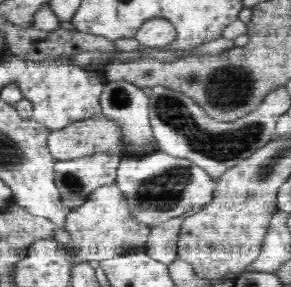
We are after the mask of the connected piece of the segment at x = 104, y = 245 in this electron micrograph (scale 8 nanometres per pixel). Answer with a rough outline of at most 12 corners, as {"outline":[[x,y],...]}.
{"outline":[[116,181],[62,225],[74,259],[144,249],[154,225],[134,217]]}

